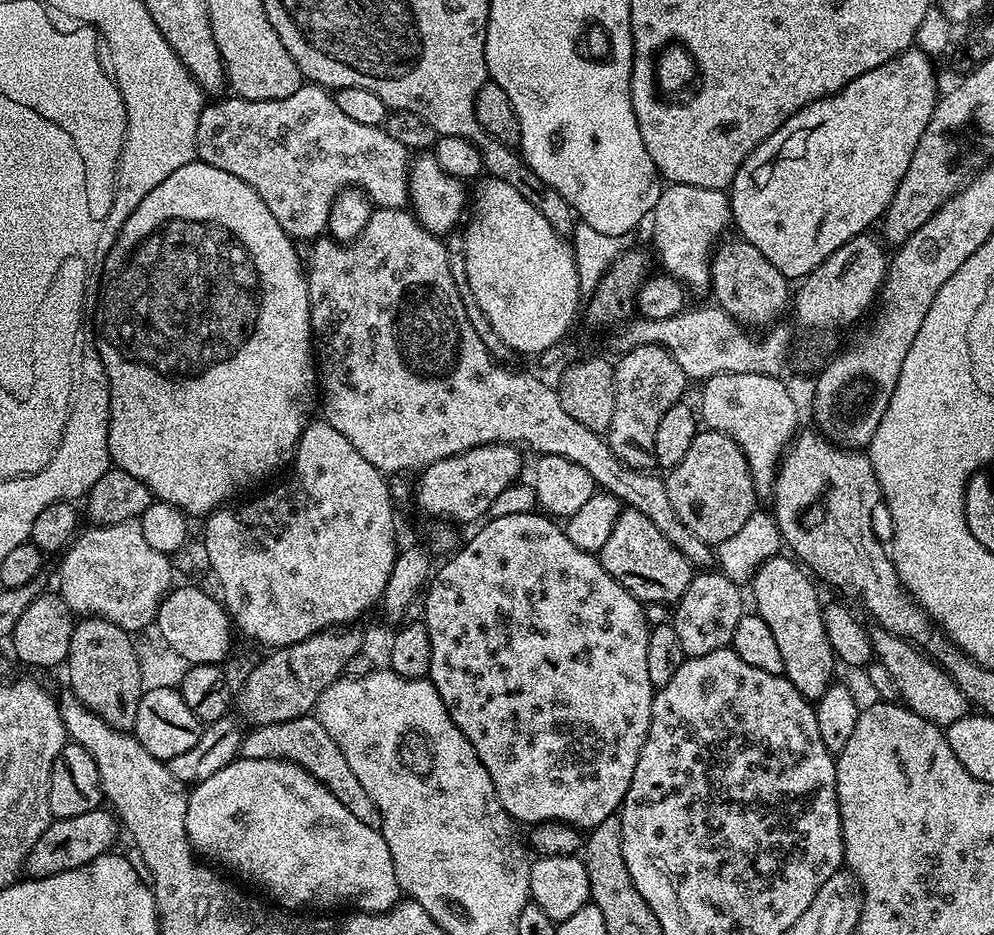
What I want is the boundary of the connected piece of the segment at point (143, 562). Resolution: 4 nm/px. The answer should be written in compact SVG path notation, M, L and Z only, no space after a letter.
M139 520L88 526L83 532L84 529L59 557L61 560L58 595L63 598L72 613L81 617L101 616L114 622L119 628L125 628L130 634L136 634L139 628L144 628L147 624L149 627L156 619L161 600L168 595L174 584L171 559L147 544Z

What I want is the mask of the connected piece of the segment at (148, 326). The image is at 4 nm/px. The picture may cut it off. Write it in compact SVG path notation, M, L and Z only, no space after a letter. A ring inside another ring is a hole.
M193 162L182 166L182 170L174 170L174 174L170 174L170 178L166 178L166 182L154 186L154 190L150 190L150 194L146 194L146 198L142 198L142 202L138 202L138 206L132 211L130 218L126 218L126 222L121 226L114 246L104 263L104 273L100 276L100 294L94 313L94 339L100 361L108 375L108 393L110 394L108 452L112 456L112 464L127 474L132 474L139 482L144 482L159 503L179 508L189 518L195 518L195 516L200 516L199 518L207 517L208 513L227 505L231 501L228 500L231 496L236 496L239 492L244 492L247 488L262 483L267 476L274 475L283 464L285 467L296 454L296 447L302 438L304 427L313 419L312 407L315 404L317 407L318 404L318 368L314 363L314 341L312 338L312 323L310 322L310 302L308 301L308 278L305 265L302 263L302 256L296 253L295 247L297 248L297 245L292 237L284 233L282 226L278 226L274 214L270 214L266 202L262 202L262 198L258 198L258 194L254 194L254 190L250 190L250 186L246 186L246 182L242 182L242 178L234 178L234 174L226 174L226 170L218 170L218 166Z

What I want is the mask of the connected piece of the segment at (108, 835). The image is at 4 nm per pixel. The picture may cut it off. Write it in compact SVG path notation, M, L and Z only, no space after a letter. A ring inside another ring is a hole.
M103 807L92 812L78 814L74 818L53 819L52 823L42 830L42 838L34 842L26 861L26 872L33 880L46 878L54 874L62 874L66 870L74 870L86 866L94 858L113 851L112 843L116 840L118 820L111 811L104 812Z

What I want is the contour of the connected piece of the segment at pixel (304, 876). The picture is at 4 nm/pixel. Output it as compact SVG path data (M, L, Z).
M237 758L231 764L222 766L222 770L218 770L218 774L206 778L206 782L195 785L188 792L186 834L197 857L203 858L221 869L229 868L230 871L245 876L250 883L257 884L262 891L269 892L277 900L273 901L284 910L304 910L300 908L336 910L332 908L344 908L340 910L385 912L394 907L402 896L398 886L398 878L394 874L394 858L390 858L390 846L386 846L386 838L380 833L380 829L366 826L366 822L354 818L354 814L350 814L350 810L346 810L346 806L342 806L342 802L338 802L338 798L334 798L334 794L330 794L330 790L326 790L326 786L322 786L322 782L318 782L309 772L302 770L288 760L271 760L270 758L250 758L245 760Z

